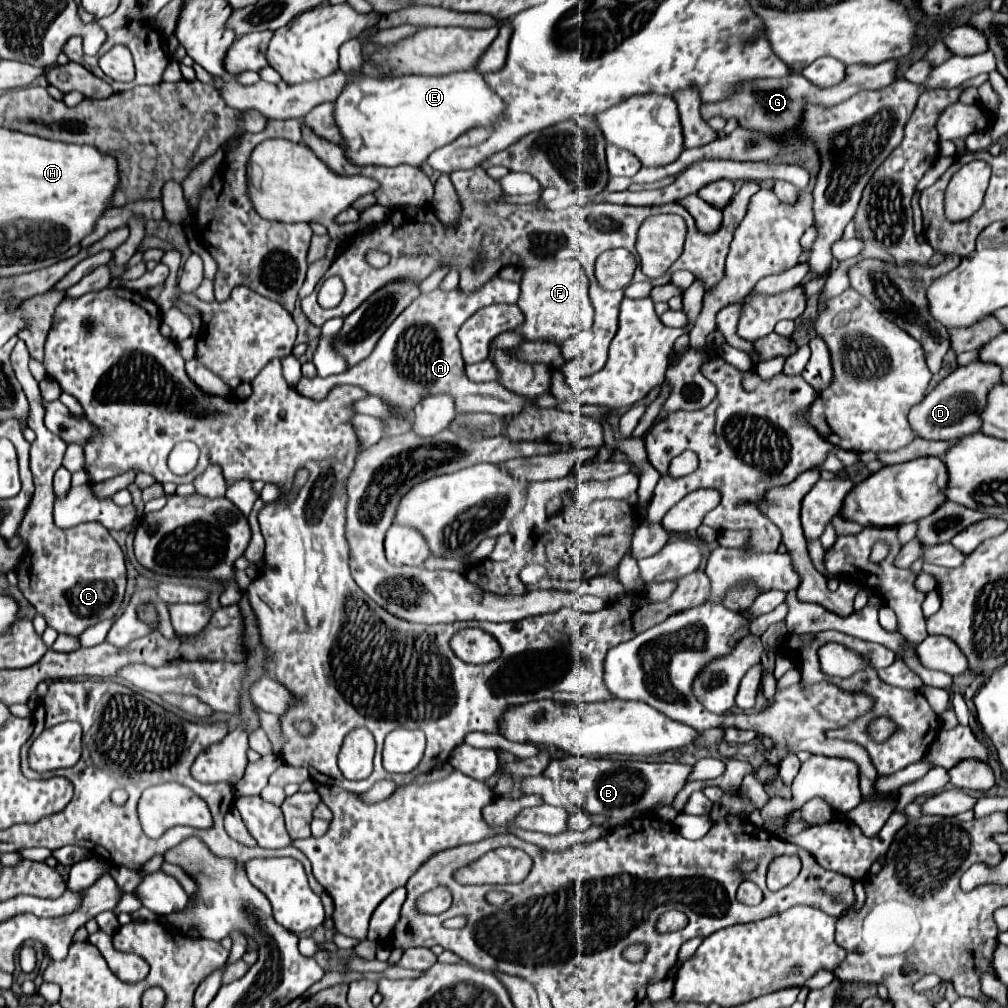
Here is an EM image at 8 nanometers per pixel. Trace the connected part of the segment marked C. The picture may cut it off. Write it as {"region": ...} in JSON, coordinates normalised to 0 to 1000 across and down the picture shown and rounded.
{"region":[[[19,337],[11,349],[11,361],[31,403],[31,417],[27,419],[27,423],[37,431],[37,435],[31,440],[31,468],[35,474],[35,490],[19,522],[19,534],[27,538],[27,546],[15,563],[17,581],[23,591],[39,605],[39,609],[45,611],[49,623],[57,625],[59,629],[80,631],[84,623],[108,615],[116,609],[126,577],[124,552],[110,530],[98,520],[82,520],[68,526],[61,526],[55,522],[53,473],[62,461],[66,440],[57,431],[51,431],[43,421],[43,403],[39,403],[39,381],[31,373],[27,359],[29,347],[25,339]]]}

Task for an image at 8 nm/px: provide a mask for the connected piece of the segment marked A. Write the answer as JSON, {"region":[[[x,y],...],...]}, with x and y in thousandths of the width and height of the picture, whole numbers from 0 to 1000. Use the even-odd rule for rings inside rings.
{"region":[[[495,274],[487,276],[473,290],[461,292],[457,288],[430,288],[426,292],[414,294],[396,313],[394,317],[380,329],[372,347],[356,361],[346,365],[340,371],[332,371],[326,375],[299,375],[295,381],[297,391],[320,397],[324,391],[338,381],[348,381],[360,385],[366,393],[376,393],[390,407],[388,413],[380,417],[380,433],[396,433],[408,427],[408,409],[410,405],[426,391],[445,391],[451,399],[453,409],[485,409],[493,413],[505,413],[519,407],[523,401],[521,395],[511,393],[501,387],[495,379],[491,381],[473,381],[461,373],[461,361],[455,347],[453,327],[459,319],[471,312],[479,304],[487,302],[511,302],[515,296],[515,282],[497,278]]]}

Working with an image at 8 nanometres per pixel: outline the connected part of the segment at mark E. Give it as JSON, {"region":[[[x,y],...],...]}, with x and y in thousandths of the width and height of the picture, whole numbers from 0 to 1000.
{"region":[[[455,71],[443,75],[398,75],[370,79],[364,75],[350,77],[340,93],[332,99],[332,123],[342,139],[342,157],[348,163],[364,165],[418,165],[424,155],[451,139],[459,129],[487,123],[499,111],[499,99],[483,85],[475,71]]]}

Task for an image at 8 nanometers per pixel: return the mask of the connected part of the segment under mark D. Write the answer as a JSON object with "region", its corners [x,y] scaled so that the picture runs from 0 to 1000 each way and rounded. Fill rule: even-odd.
{"region":[[[963,359],[955,365],[945,367],[939,375],[936,375],[910,403],[902,409],[902,421],[912,435],[918,437],[949,437],[959,431],[971,429],[971,407],[975,407],[975,399],[979,399],[979,387],[991,381],[993,367],[987,361]]]}

